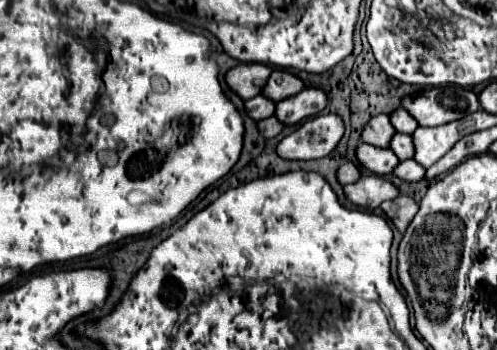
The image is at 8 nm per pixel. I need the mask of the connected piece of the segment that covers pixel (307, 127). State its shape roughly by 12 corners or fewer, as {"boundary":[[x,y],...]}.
{"boundary":[[339,115],[299,125],[279,145],[283,159],[319,159],[345,135]]}

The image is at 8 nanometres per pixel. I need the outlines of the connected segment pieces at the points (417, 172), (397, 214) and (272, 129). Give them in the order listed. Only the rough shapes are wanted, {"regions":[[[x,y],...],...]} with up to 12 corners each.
{"regions":[[[413,159],[401,161],[395,175],[405,181],[421,181],[425,167]],[[399,195],[381,205],[403,233],[419,203],[413,197]],[[275,117],[259,121],[261,135],[277,137],[283,131],[283,123]]]}

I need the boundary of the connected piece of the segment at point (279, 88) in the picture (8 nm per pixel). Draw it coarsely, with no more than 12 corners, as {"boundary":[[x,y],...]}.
{"boundary":[[275,69],[263,95],[283,101],[305,83],[289,71]]}

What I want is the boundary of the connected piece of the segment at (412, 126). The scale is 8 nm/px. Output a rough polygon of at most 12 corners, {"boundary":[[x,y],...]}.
{"boundary":[[403,107],[391,113],[399,133],[411,135],[419,127],[415,117]]}

